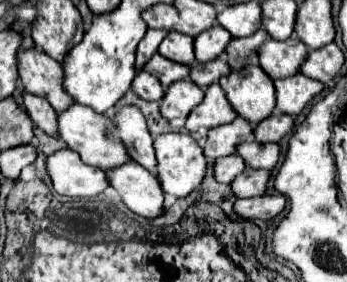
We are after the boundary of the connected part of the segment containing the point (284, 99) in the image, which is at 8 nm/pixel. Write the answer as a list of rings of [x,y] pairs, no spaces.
[[[297,73],[287,79],[277,79],[275,89],[277,89],[277,109],[297,117],[305,109],[305,105],[325,89],[325,85],[305,77],[303,73]]]

